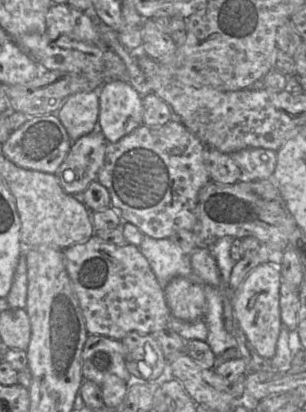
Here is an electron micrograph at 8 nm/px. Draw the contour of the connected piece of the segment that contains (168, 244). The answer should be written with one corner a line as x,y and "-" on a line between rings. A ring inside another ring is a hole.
144,236
138,248
147,259
163,289
175,277
185,277
192,281
198,281
193,274
190,254
169,238
155,239

